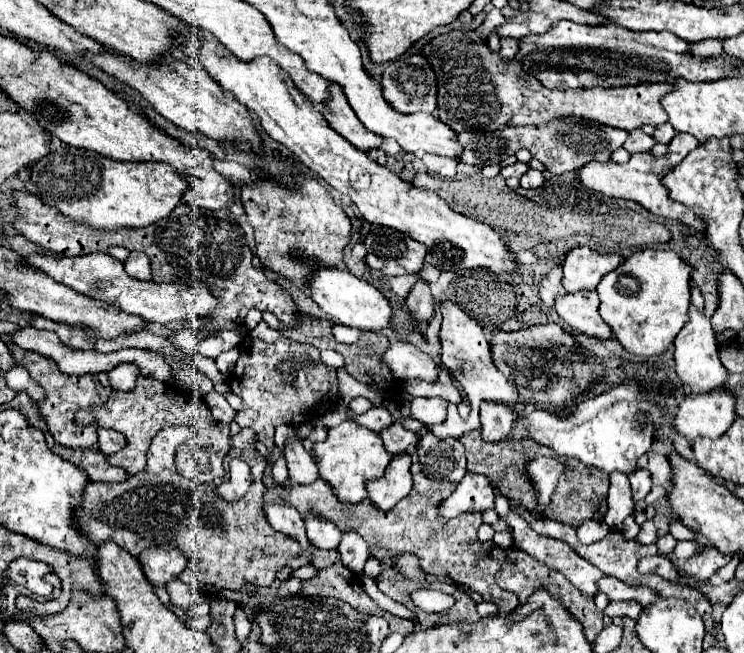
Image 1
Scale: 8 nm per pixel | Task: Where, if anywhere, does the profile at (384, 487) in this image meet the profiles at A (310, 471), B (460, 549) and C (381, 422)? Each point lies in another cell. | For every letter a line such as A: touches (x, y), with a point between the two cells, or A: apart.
A: apart
B: touches (400, 500)
C: apart

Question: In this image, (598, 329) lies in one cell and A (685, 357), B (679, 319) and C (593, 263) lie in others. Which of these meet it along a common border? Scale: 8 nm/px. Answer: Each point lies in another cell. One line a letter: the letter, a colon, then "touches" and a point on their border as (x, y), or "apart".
A: apart
B: touches (601, 315)
C: touches (581, 291)

